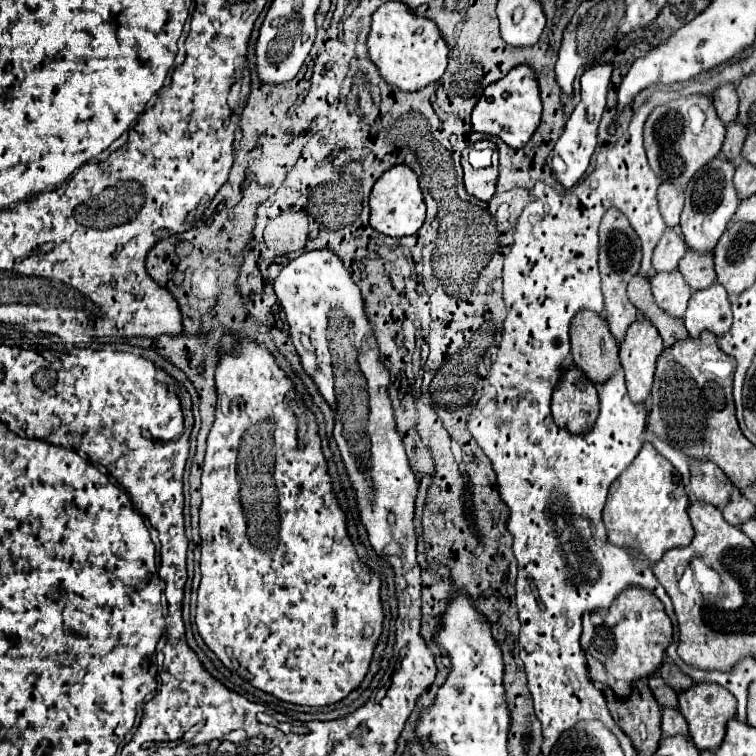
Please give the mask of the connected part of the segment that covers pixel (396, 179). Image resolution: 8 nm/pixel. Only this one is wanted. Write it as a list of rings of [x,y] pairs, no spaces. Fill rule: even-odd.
[[[398,164],[386,170],[374,184],[370,194],[370,226],[386,236],[410,236],[416,234],[424,222],[426,206],[422,200],[422,190],[418,186],[418,176],[406,164]]]

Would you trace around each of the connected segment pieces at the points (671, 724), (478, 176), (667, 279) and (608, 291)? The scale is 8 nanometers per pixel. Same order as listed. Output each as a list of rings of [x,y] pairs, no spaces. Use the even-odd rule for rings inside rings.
[[[662,706],[662,734],[664,736],[672,736],[672,734],[684,734],[684,736],[688,736],[686,720],[678,712],[678,708]]]
[[[476,142],[474,146],[468,146],[462,152],[462,168],[464,168],[464,186],[468,194],[476,196],[478,200],[490,200],[492,194],[496,192],[496,178],[498,178],[498,152],[494,142]],[[470,148],[494,148],[494,158],[492,166],[488,168],[472,168],[468,162],[468,150]]]
[[[672,270],[672,272],[660,272],[660,274],[654,274],[652,280],[652,292],[654,292],[654,300],[656,304],[676,316],[676,318],[682,318],[684,316],[684,310],[688,306],[688,300],[690,300],[690,286],[686,284],[684,276],[678,272],[678,270]]]
[[[610,208],[600,224],[600,276],[602,276],[602,292],[604,292],[604,316],[608,320],[608,326],[618,342],[622,342],[628,326],[636,320],[638,310],[626,296],[626,286],[630,278],[640,270],[640,238],[634,234],[628,218],[616,210]]]

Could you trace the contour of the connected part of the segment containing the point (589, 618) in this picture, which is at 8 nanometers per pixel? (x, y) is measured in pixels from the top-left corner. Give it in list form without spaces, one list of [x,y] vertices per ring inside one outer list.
[[[628,586],[610,608],[586,612],[582,616],[580,644],[588,660],[588,670],[598,688],[610,686],[616,696],[626,698],[638,678],[654,674],[664,658],[664,650],[672,642],[672,624],[662,602],[648,590]]]

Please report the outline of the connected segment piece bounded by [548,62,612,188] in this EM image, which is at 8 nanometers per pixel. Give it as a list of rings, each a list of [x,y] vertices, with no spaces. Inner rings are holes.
[[[610,62],[590,66],[582,74],[582,100],[574,108],[574,112],[570,114],[562,136],[554,146],[552,156],[548,156],[548,164],[556,170],[556,176],[562,182],[564,188],[572,188],[584,176],[584,172],[586,172],[586,168],[590,164],[590,156],[592,156],[592,152],[596,148],[598,124],[600,124],[602,112],[606,108],[606,94],[608,94],[608,88],[610,88],[610,76],[612,76],[612,64]]]

